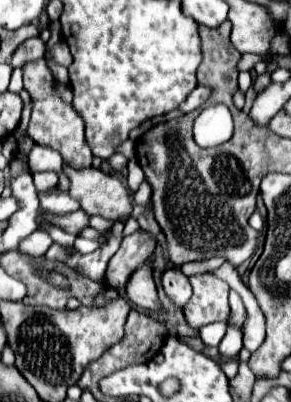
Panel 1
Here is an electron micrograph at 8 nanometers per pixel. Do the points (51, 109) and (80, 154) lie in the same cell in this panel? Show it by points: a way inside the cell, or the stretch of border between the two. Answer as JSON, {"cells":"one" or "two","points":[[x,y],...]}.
{"cells":"one","points":[[66,131]]}

